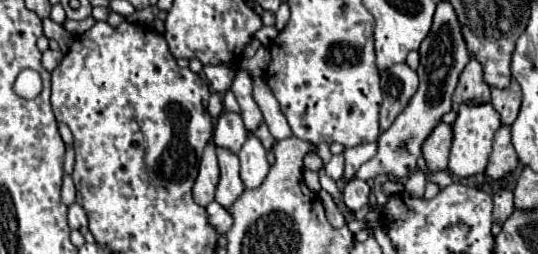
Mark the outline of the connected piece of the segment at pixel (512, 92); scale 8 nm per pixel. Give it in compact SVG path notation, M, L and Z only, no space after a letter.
M511 80L509 88L499 90L499 88L491 88L491 104L495 106L495 110L501 114L501 122L505 126L511 126L513 120L519 114L521 108L521 88L515 80Z

